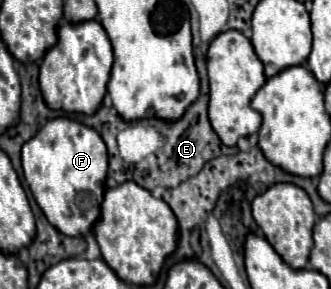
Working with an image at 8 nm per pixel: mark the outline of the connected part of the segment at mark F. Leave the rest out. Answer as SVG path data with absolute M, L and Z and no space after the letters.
M56 118L46 122L38 134L22 146L22 168L24 180L30 186L38 206L42 208L48 222L66 236L86 236L92 232L94 224L100 218L100 204L106 192L106 174L108 174L108 154L104 140L96 130L82 126L80 122L68 118Z

